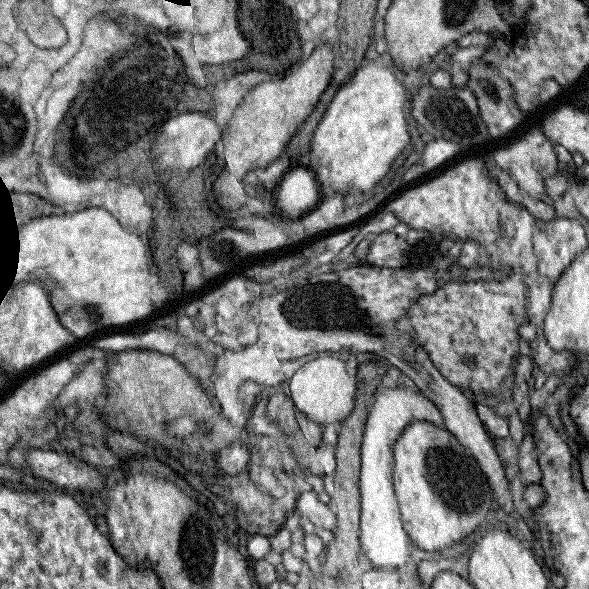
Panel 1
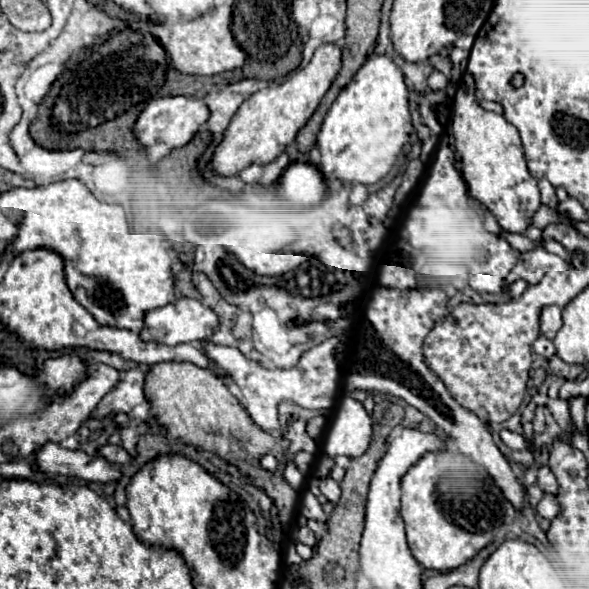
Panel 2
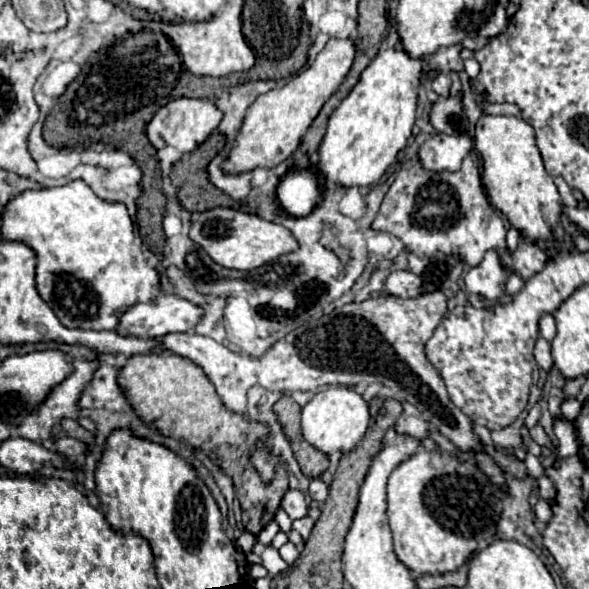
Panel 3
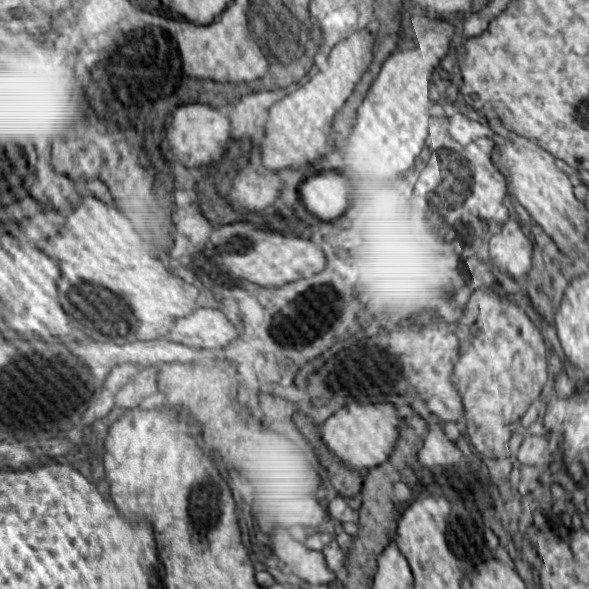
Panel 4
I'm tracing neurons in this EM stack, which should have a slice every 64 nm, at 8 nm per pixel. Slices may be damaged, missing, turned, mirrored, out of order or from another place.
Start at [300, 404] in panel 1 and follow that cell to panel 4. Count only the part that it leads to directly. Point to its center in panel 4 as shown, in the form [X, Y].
[361, 434]

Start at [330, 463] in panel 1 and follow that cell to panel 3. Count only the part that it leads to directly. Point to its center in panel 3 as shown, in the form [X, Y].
[320, 492]

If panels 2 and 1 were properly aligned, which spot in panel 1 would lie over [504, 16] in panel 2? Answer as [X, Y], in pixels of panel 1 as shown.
[533, 21]

